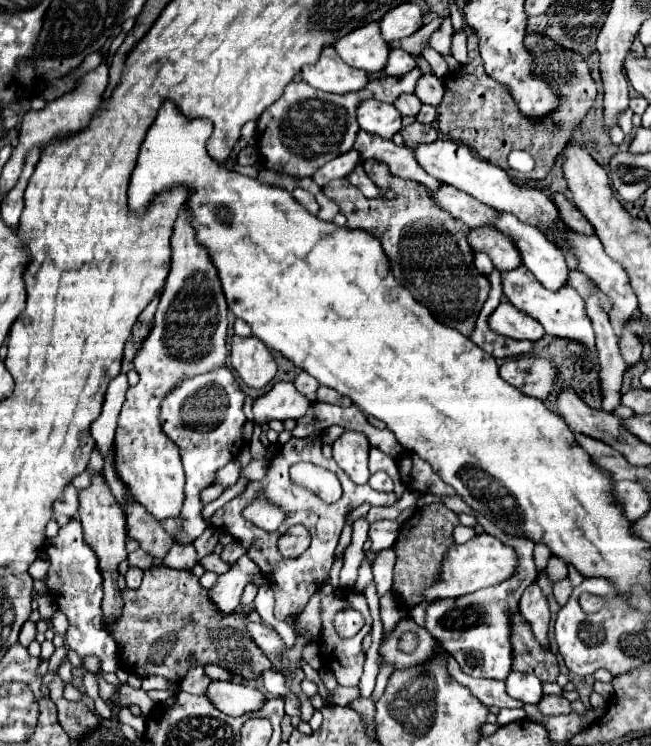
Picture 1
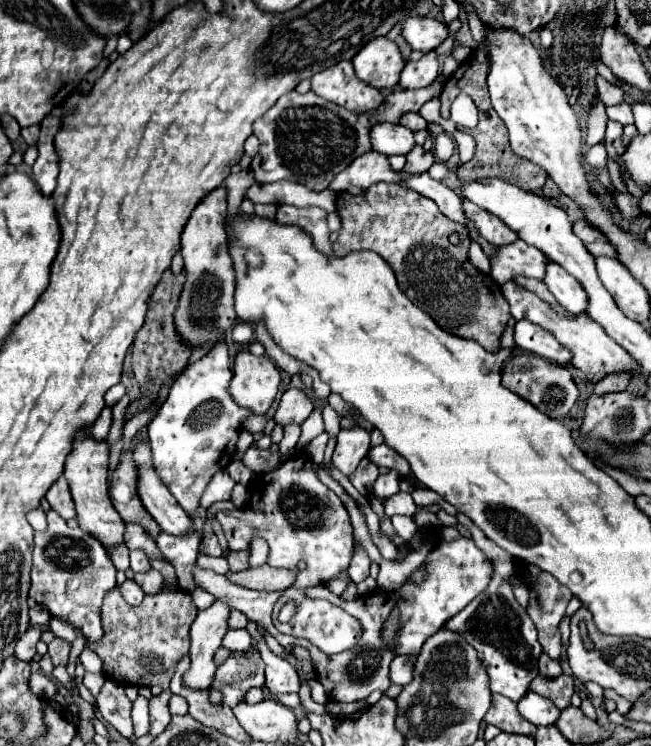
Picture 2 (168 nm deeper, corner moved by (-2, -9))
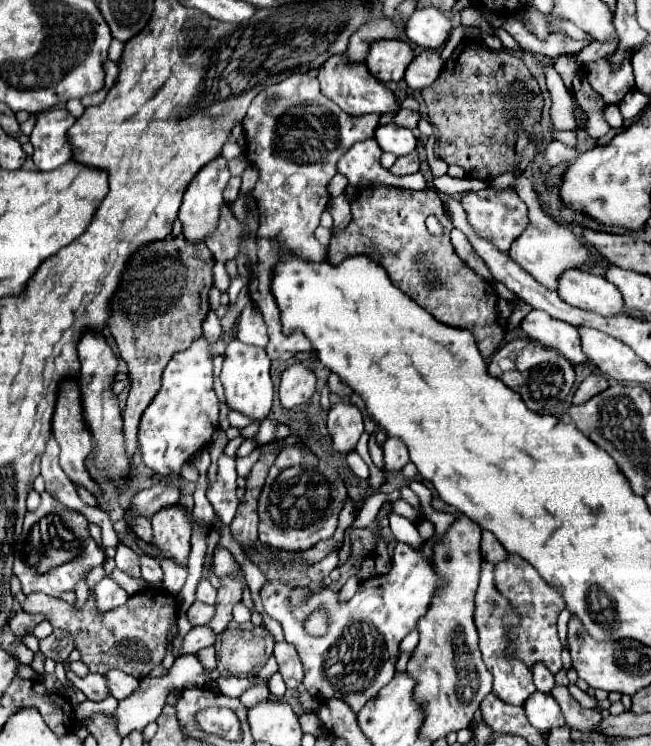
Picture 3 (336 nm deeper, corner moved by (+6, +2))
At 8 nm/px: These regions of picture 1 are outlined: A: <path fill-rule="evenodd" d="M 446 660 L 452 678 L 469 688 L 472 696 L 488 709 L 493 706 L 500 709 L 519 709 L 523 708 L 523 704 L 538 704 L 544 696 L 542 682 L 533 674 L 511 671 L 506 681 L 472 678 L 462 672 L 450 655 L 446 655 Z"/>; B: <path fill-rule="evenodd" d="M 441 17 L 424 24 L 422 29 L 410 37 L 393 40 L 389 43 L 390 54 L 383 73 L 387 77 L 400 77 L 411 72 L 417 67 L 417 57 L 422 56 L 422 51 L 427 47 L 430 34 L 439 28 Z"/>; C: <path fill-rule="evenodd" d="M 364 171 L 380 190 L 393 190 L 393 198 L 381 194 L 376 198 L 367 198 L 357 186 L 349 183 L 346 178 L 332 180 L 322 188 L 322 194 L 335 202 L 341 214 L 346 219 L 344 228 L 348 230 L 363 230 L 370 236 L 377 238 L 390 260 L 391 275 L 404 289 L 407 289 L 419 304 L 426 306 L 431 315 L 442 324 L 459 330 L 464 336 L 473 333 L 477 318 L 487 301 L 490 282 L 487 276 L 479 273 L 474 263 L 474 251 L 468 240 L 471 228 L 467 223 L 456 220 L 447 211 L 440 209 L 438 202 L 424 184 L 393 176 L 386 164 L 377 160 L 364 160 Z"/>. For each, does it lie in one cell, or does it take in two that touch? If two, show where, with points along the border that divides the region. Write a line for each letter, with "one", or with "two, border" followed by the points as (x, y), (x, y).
A: two, border (505, 681), (505, 690), (512, 697), (523, 703)
B: two, border (390, 49), (399, 48), (416, 57)
C: one

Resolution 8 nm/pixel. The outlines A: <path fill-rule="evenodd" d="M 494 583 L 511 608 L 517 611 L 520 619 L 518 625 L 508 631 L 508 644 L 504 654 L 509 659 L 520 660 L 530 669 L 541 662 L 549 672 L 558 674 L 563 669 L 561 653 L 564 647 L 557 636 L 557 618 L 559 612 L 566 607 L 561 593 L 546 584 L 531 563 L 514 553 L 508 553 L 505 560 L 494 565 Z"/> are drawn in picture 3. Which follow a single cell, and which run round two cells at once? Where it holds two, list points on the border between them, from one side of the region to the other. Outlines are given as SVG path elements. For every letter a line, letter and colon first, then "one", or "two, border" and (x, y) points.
A: one

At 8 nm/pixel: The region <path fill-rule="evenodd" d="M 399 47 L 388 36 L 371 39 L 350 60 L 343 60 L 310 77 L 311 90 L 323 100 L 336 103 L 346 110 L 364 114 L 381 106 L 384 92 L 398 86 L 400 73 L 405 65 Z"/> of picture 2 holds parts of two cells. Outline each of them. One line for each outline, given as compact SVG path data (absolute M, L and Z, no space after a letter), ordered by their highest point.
M388 36L371 39L350 60L357 78L384 92L398 86L406 62L397 44Z
M351 60L335 63L310 79L310 91L314 91L323 100L356 111L357 114L376 110L384 102L384 91L357 78Z

